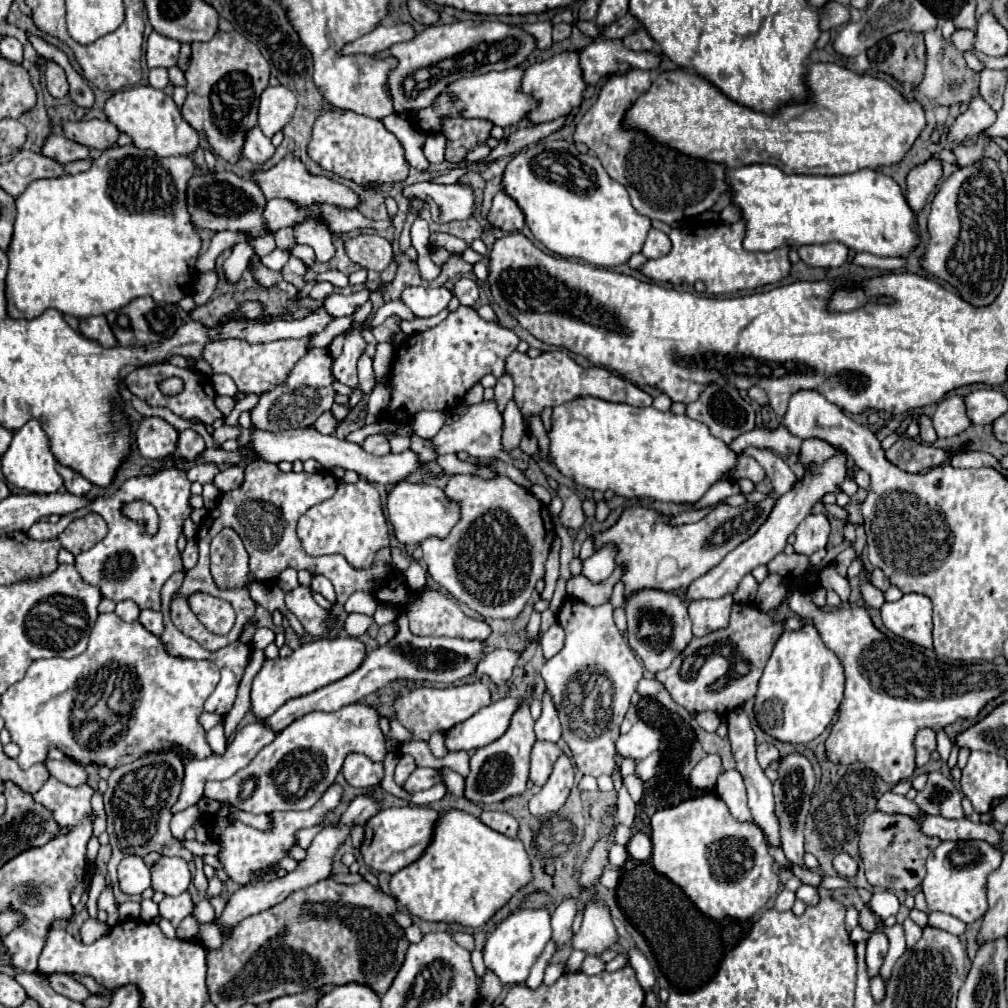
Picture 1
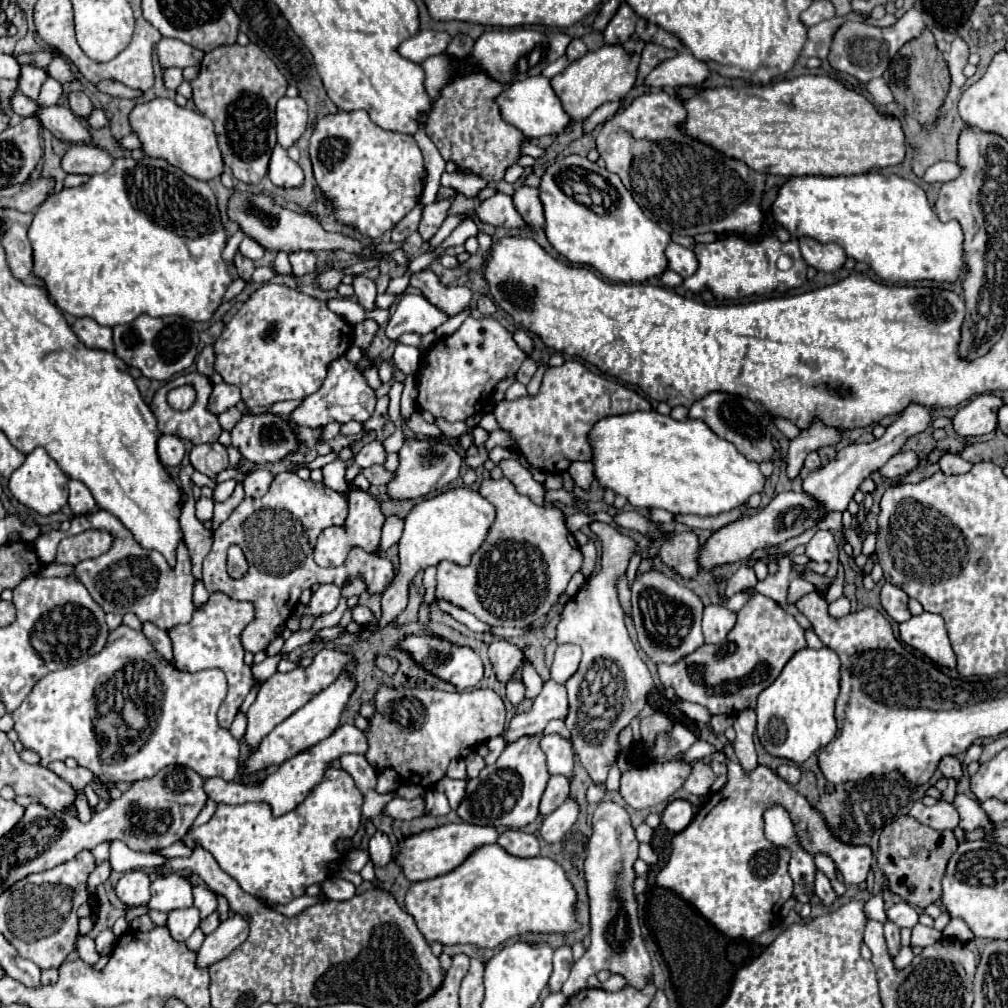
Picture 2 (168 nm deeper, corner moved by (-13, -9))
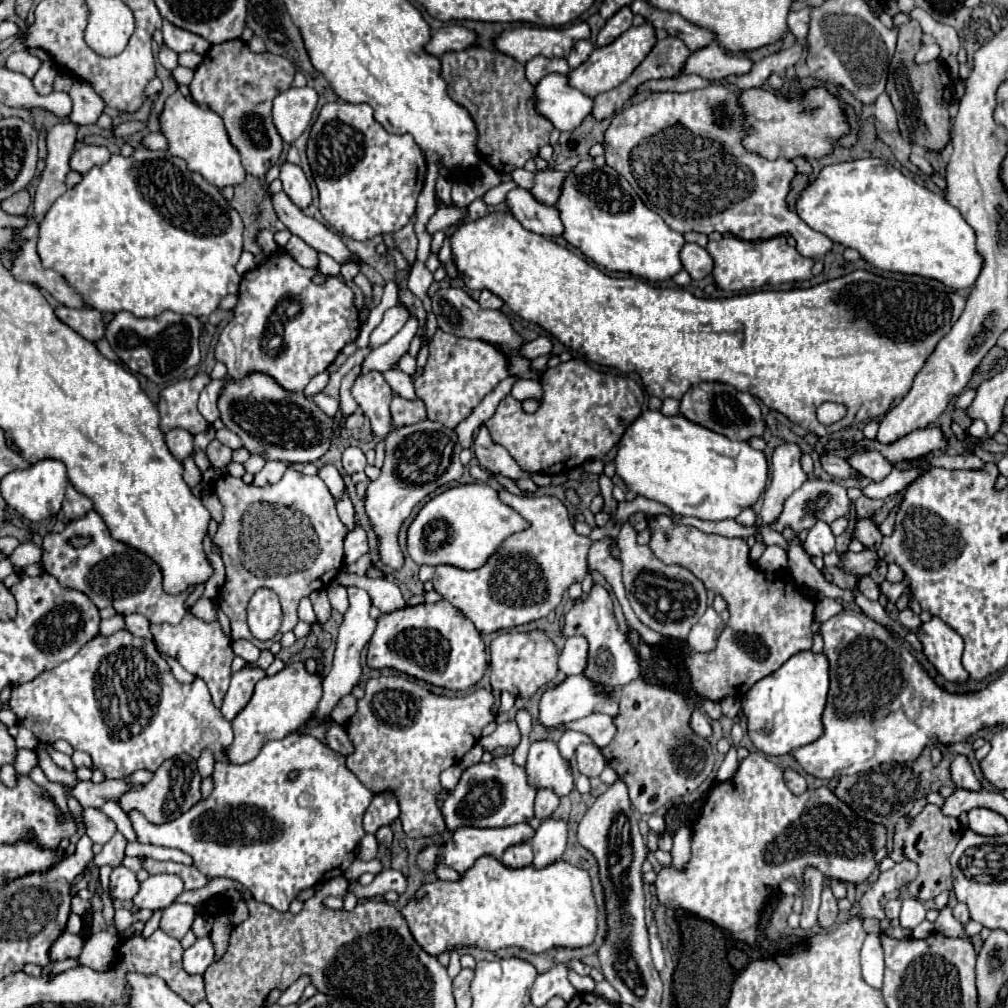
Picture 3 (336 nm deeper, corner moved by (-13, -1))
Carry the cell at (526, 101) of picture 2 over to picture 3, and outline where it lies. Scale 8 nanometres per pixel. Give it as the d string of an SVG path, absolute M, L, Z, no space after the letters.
M549 73L535 87L537 113L547 117L555 129L573 131L593 111L593 99L569 85L567 75Z

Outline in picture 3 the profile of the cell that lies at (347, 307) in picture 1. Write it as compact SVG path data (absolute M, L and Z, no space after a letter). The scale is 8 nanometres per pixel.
M509 181L509 183L501 183L501 185L493 187L493 189L489 189L489 191L485 193L483 201L485 201L487 205L499 205L499 203L503 203L503 201L505 201L507 193L509 193L511 189L515 189L515 187L517 187L517 185L515 185L513 181Z

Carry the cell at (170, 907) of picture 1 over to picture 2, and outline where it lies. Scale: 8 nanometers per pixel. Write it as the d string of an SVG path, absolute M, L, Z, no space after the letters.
M189 907L189 909L175 909L169 913L167 919L167 927L171 931L171 937L177 941L187 941L191 937L191 933L199 927L199 911L197 907Z

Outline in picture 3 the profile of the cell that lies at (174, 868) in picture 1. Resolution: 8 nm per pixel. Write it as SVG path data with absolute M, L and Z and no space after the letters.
M151 875L147 877L139 893L133 897L135 909L165 909L175 897L183 893L183 881L177 875Z

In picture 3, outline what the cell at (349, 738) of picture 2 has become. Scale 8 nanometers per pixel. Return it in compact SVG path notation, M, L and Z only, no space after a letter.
M203 749L201 757L197 759L197 767L199 767L201 777L209 777L213 773L213 757L211 757L209 749Z

